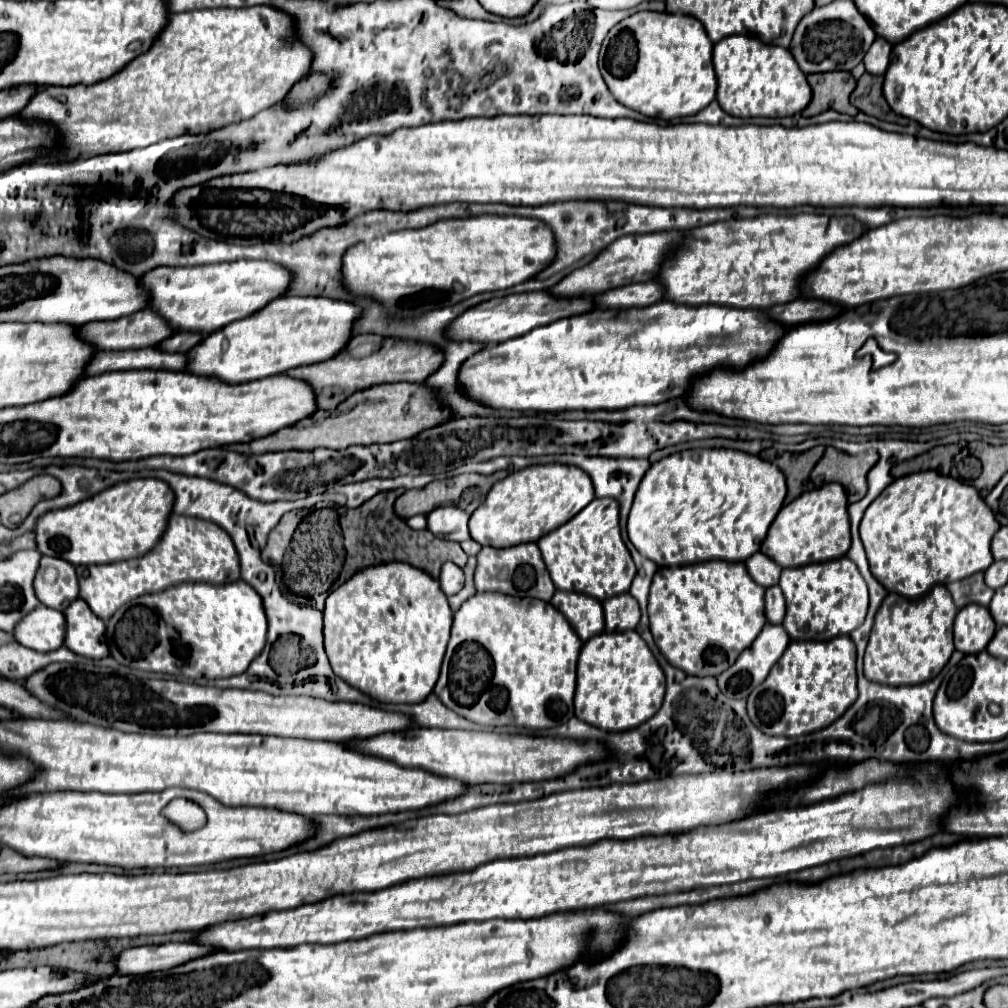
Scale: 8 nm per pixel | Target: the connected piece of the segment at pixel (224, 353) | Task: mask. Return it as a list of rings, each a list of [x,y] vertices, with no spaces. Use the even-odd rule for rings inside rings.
[[[282,296],[248,318],[236,320],[226,328],[212,332],[196,348],[188,352],[188,372],[202,376],[218,376],[228,384],[242,384],[272,374],[288,372],[302,364],[330,360],[352,336],[352,328],[362,308],[330,298],[294,298]]]

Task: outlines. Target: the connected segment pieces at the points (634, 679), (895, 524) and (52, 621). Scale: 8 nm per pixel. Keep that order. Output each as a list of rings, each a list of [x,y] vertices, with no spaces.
[[[636,630],[602,632],[584,642],[578,658],[576,716],[602,730],[630,730],[652,718],[664,700],[664,672]]]
[[[928,470],[894,480],[866,508],[860,538],[874,578],[888,592],[914,598],[934,584],[950,584],[986,570],[994,560],[990,542],[998,528],[974,486]]]
[[[46,606],[34,608],[14,628],[14,638],[36,652],[52,652],[64,644],[64,614]]]

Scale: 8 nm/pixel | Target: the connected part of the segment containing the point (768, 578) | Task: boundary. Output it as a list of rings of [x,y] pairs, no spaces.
[[[762,552],[752,554],[746,560],[746,568],[748,568],[750,576],[754,578],[754,582],[760,584],[760,586],[764,586],[764,588],[778,584],[778,578],[780,578],[780,572],[782,572],[782,568],[774,560],[770,560],[768,556],[764,556]]]

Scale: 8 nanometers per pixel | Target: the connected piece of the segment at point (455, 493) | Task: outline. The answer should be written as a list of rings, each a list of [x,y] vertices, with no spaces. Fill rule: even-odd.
[[[500,470],[500,472],[494,472],[490,476],[484,476],[484,474],[460,474],[460,476],[454,476],[454,478],[446,478],[446,480],[434,480],[430,482],[426,488],[420,488],[420,490],[406,490],[394,504],[394,512],[400,516],[400,518],[412,518],[416,514],[428,514],[432,512],[434,508],[438,506],[446,506],[446,504],[452,504],[452,506],[458,506],[458,508],[464,508],[468,514],[472,514],[486,498],[488,490],[494,486],[494,482],[506,478],[508,472],[506,470]]]

